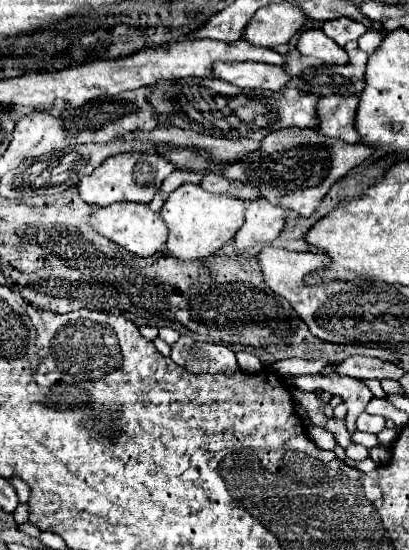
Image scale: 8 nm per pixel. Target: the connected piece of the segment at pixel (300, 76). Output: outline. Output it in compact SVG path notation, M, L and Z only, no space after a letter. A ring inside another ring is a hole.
M351 42L345 46L347 54L349 54L349 62L345 66L331 66L331 64L323 64L321 60L315 58L285 58L285 70L291 74L291 82L289 86L297 86L303 88L307 92L319 94L319 96L331 96L331 94L341 94L341 86L343 86L343 96L351 96L351 94L361 94L365 88L365 66L367 66L367 52L363 52L357 42Z

